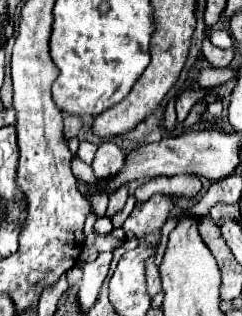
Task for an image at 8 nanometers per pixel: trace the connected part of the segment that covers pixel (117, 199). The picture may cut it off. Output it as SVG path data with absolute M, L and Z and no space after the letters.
M121 187L115 195L111 195L109 197L109 207L107 207L107 217L113 217L117 211L121 211L123 209L123 205L125 205L125 201L127 201L127 187Z

